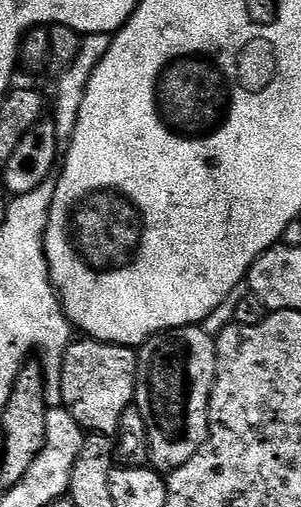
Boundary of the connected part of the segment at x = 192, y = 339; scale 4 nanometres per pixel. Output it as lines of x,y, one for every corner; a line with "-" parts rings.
183,325
180,329
168,329
166,333
150,337
143,342
138,355
139,378
133,404
141,411
141,419
145,419
151,452
150,468
169,475
177,467
185,467
185,463
189,463
189,459
193,459
193,455
197,455
197,451
207,441
209,403
217,375
215,338
210,337
199,325

